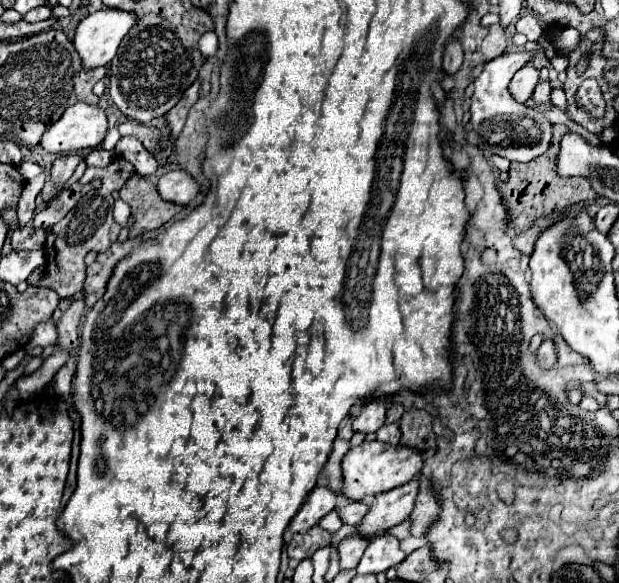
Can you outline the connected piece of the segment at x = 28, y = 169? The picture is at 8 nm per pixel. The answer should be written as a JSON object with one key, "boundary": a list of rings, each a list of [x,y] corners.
{"boundary":[[[23,161],[23,163],[19,163],[19,171],[21,171],[21,175],[23,175],[27,181],[31,181],[31,179],[35,179],[39,173],[43,173],[43,169],[41,169],[37,163],[33,163],[33,161]]]}

